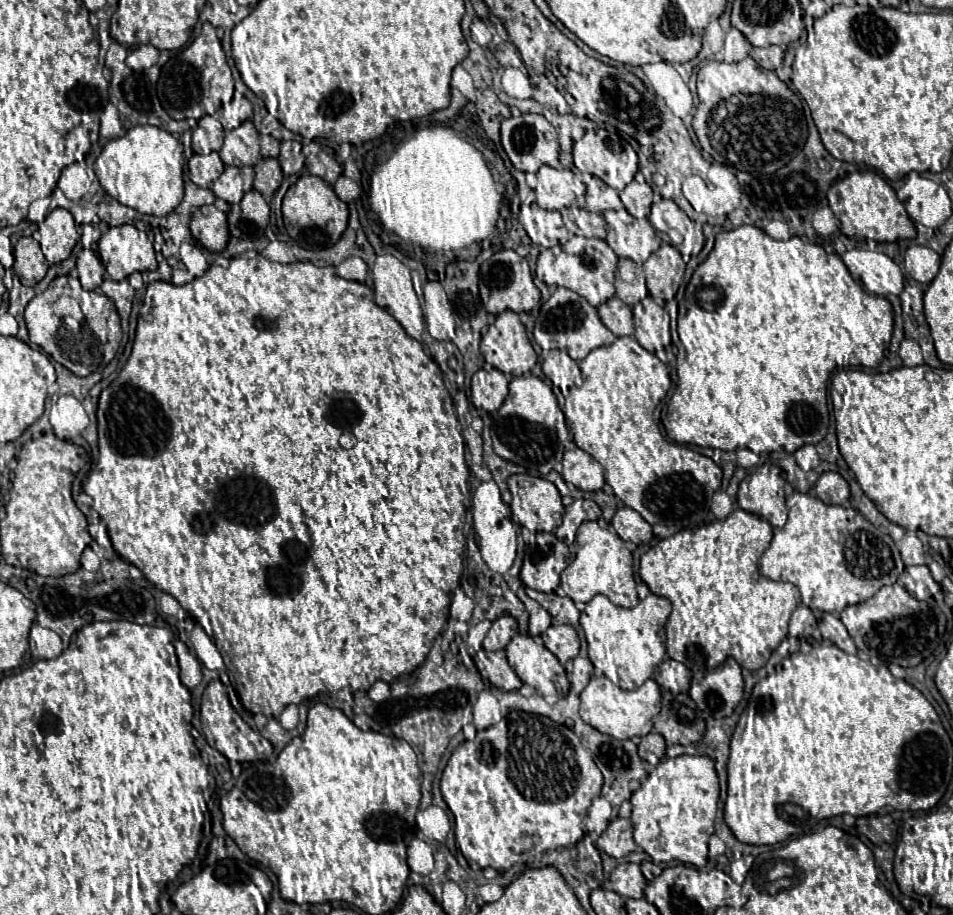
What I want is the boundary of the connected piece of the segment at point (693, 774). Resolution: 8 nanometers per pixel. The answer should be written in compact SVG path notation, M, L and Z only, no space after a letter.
M677 756L661 760L631 796L633 838L655 864L683 862L697 868L707 864L707 842L713 834L719 802L715 762L707 756Z

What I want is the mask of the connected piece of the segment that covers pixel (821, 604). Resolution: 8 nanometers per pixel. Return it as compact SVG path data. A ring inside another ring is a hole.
M793 492L791 496L787 496L787 508L789 508L789 520L783 528L775 528L771 546L759 560L759 570L765 578L795 584L801 590L803 604L809 606L811 610L839 614L845 606L865 602L881 586L893 584L897 580L897 570L891 554L893 540L889 538L889 534L881 532L869 520L859 516L857 510L825 504L817 496L801 492Z

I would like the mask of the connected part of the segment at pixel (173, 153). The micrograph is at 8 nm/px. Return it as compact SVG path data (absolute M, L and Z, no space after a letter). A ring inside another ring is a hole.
M145 124L127 130L119 138L109 140L95 162L95 174L111 198L141 214L165 216L181 204L183 166L183 144L167 130Z

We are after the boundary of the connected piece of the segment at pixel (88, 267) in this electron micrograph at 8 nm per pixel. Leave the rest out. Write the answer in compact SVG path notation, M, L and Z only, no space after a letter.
M81 250L77 254L77 272L79 272L81 286L85 290L95 290L103 282L105 266L93 250Z

